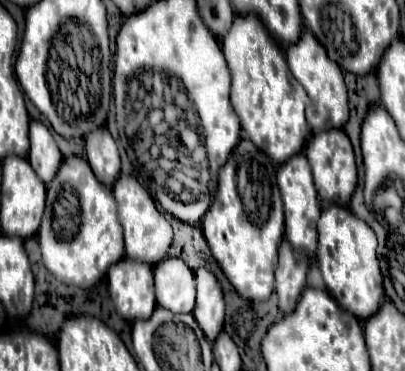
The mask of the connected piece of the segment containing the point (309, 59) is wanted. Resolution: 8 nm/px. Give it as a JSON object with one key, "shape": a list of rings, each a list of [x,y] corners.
{"shape":[[[303,29],[297,43],[287,47],[287,63],[293,73],[293,77],[305,87],[313,107],[307,107],[307,121],[313,131],[321,129],[341,129],[349,119],[349,105],[347,105],[347,87],[343,81],[341,67],[331,61],[323,49],[323,45],[309,33],[309,29]]]}

